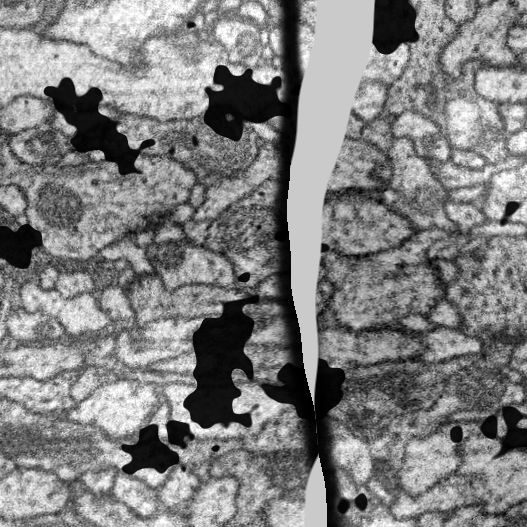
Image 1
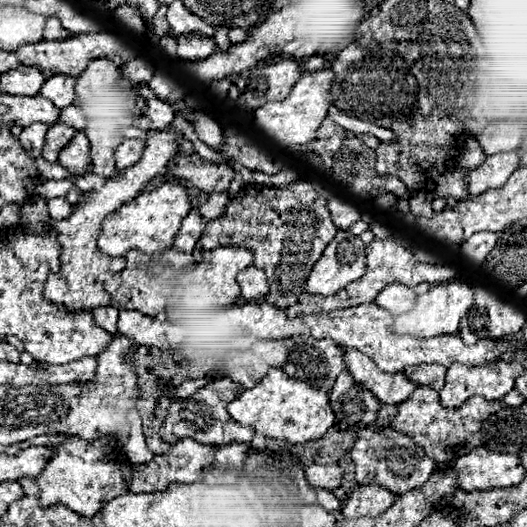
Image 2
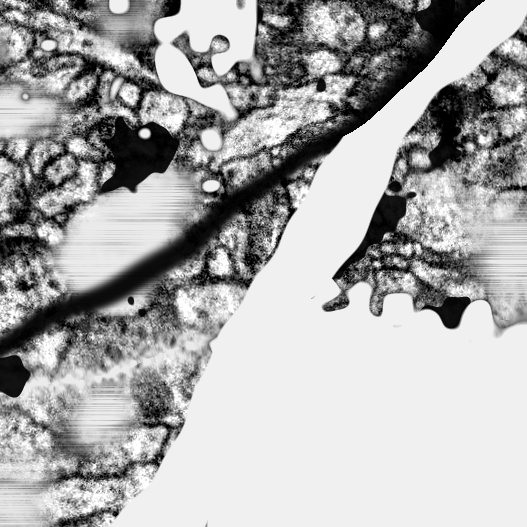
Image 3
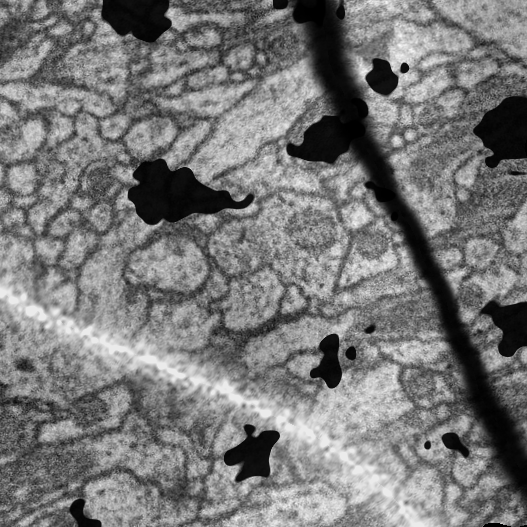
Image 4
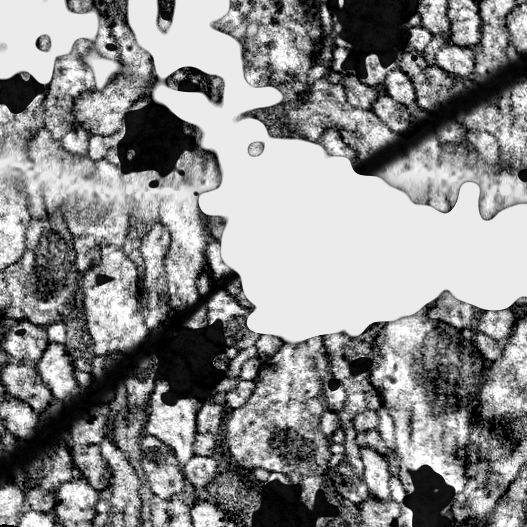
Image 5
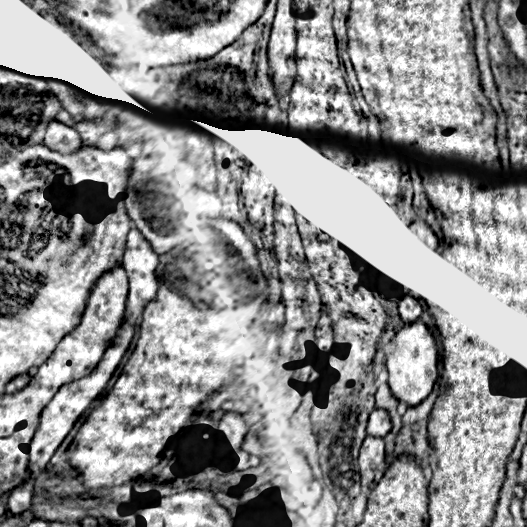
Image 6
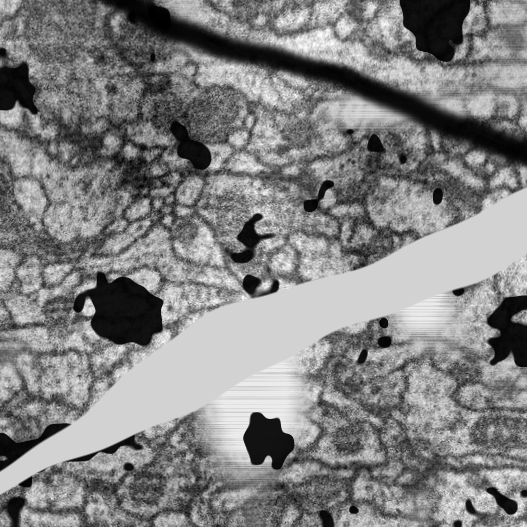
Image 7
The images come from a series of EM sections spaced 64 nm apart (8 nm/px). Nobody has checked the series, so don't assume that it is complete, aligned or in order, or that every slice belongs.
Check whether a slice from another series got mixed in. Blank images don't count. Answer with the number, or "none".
6

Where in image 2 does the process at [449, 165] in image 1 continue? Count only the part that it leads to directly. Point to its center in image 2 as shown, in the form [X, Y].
[128, 151]

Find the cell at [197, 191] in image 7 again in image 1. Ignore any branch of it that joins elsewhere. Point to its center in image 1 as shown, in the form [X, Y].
[196, 230]

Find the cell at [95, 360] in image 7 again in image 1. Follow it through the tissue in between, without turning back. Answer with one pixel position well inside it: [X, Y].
[90, 379]

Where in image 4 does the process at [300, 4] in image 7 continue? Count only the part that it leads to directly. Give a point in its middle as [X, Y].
[203, 37]

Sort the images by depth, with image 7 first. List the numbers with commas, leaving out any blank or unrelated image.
7, 2, 3, 4, 5, 1

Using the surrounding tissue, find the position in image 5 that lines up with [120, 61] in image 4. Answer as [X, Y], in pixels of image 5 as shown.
[497, 129]

